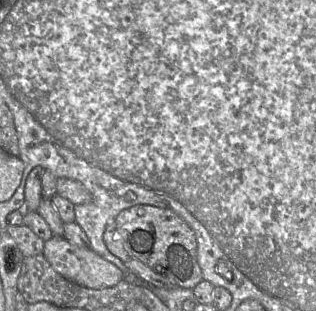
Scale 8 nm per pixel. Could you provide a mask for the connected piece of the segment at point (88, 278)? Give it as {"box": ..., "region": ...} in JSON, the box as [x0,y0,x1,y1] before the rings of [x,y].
{"box":[43,235,124,289],"region":[[[53,235],[45,241],[43,255],[64,278],[90,289],[113,287],[124,279],[114,264],[90,247],[72,245],[64,236]]]}

